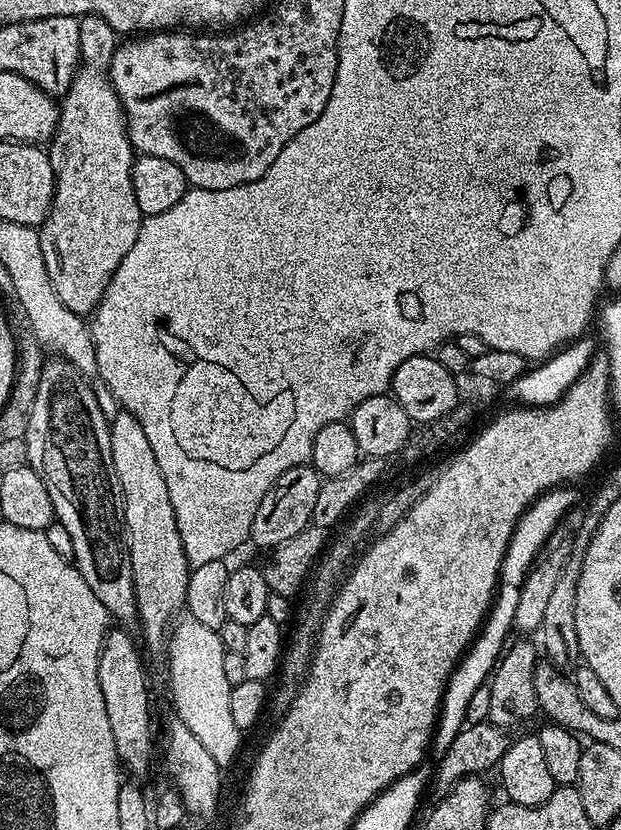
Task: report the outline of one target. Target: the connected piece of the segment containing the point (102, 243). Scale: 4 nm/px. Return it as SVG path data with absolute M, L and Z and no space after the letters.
M99 14L79 17L79 21L80 67L76 69L76 77L62 97L56 132L46 148L56 185L53 188L52 207L38 229L46 272L58 298L74 314L88 318L100 304L122 258L126 258L126 250L134 246L142 217L132 181L134 149L128 140L128 121L118 94L112 89L112 79L108 76L112 55L118 47L118 33L110 26L108 19Z

